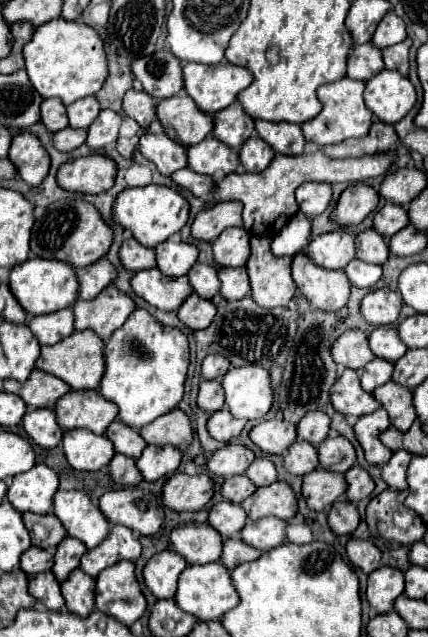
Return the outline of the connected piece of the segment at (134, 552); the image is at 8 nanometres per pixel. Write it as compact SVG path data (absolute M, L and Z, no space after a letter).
M114 525L110 537L106 541L102 541L98 547L86 551L86 557L82 557L82 569L92 575L98 577L100 571L104 571L106 567L122 561L122 559L130 559L136 561L142 553L142 545L138 541L138 537L122 525Z

